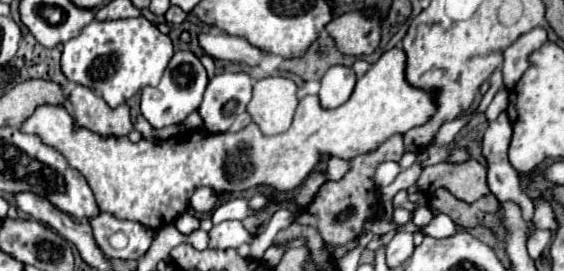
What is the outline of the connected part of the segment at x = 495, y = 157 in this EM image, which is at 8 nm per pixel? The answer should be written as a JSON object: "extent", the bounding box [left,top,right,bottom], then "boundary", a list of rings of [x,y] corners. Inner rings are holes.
{"extent":[483,121,533,221],"boundary":[[[491,121],[483,137],[483,157],[487,159],[487,185],[499,201],[515,201],[521,205],[523,219],[531,221],[533,201],[521,193],[519,175],[507,159],[511,141],[511,121]]]}

